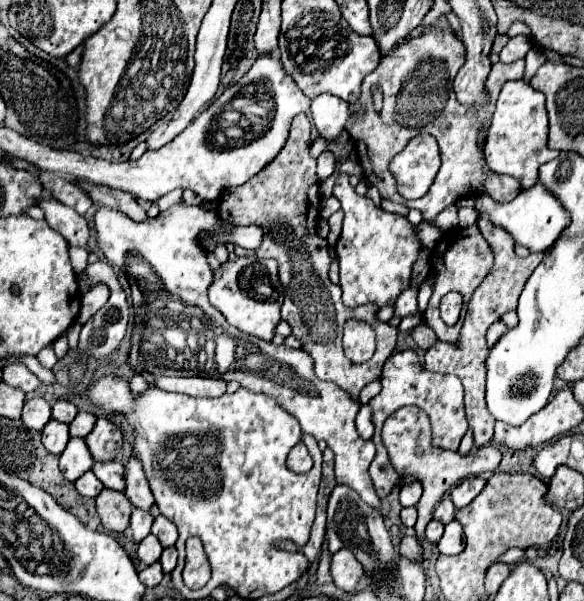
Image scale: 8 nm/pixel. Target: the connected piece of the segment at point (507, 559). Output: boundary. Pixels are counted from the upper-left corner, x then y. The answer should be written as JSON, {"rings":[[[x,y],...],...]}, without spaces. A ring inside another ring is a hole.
{"rings":[[[519,548],[509,549],[504,555],[501,555],[496,559],[495,562],[503,562],[508,563],[509,565],[513,565],[519,562],[525,555],[525,551]]]}

